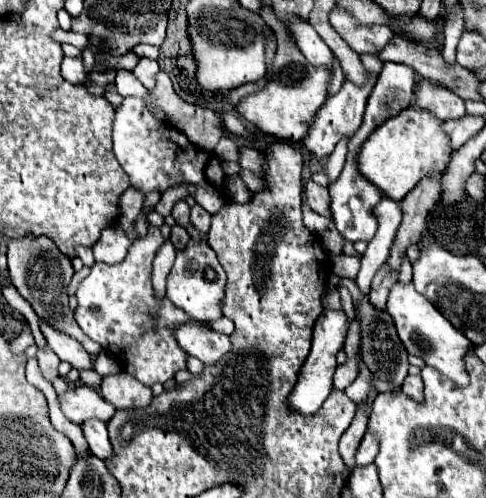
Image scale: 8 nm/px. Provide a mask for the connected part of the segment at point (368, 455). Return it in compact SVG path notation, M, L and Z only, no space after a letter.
M366 432L364 438L362 438L362 444L358 446L358 452L354 456L356 458L356 466L368 466L368 464L372 464L376 454L378 454L378 440L376 440L374 434Z

